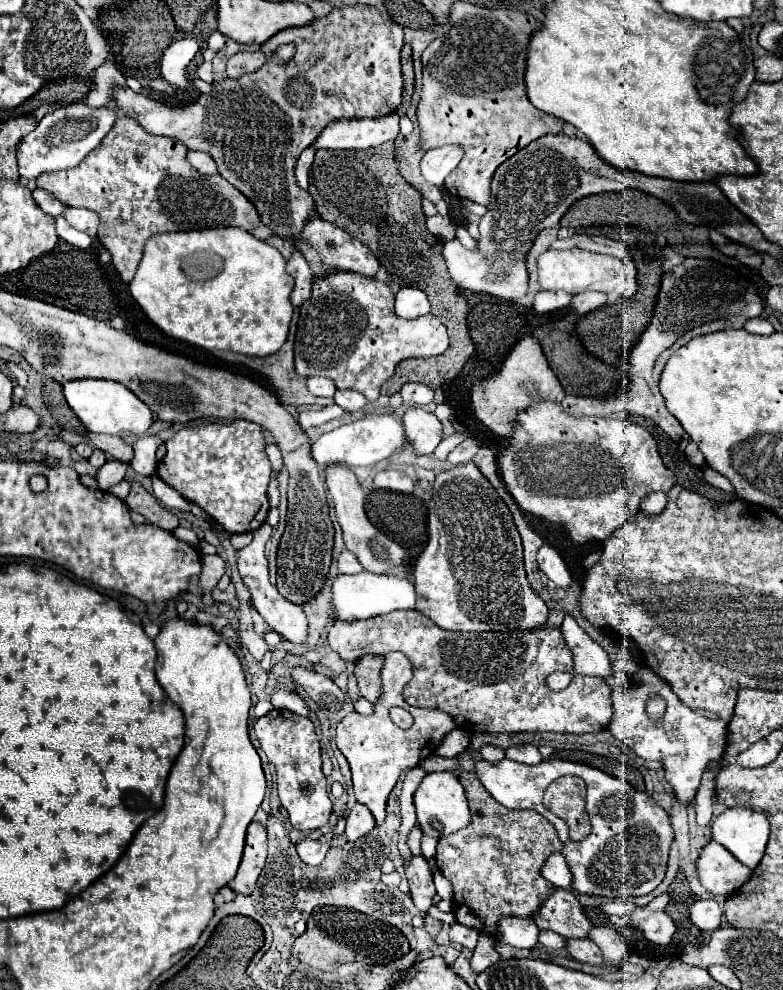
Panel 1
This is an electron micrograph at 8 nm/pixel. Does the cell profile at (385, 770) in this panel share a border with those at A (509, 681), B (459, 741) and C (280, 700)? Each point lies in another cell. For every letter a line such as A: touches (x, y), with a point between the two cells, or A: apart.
A: touches (409, 680)
B: touches (442, 739)
C: apart

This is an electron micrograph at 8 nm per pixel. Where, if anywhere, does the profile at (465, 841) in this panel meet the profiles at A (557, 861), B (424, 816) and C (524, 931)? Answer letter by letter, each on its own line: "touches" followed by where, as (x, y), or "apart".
A: touches (542, 867)
B: touches (468, 808)
C: touches (508, 915)

